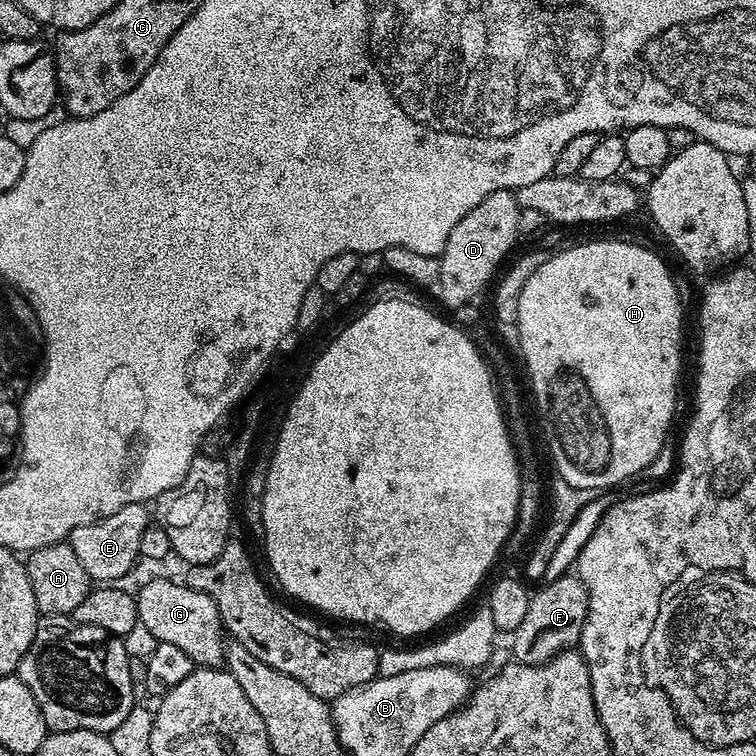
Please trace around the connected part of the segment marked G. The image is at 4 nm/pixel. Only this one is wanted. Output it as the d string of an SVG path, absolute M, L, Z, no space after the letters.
M152 580L135 593L139 624L154 634L157 642L178 646L196 666L218 668L225 663L226 633L220 621L218 606L206 594L189 588L187 583Z

